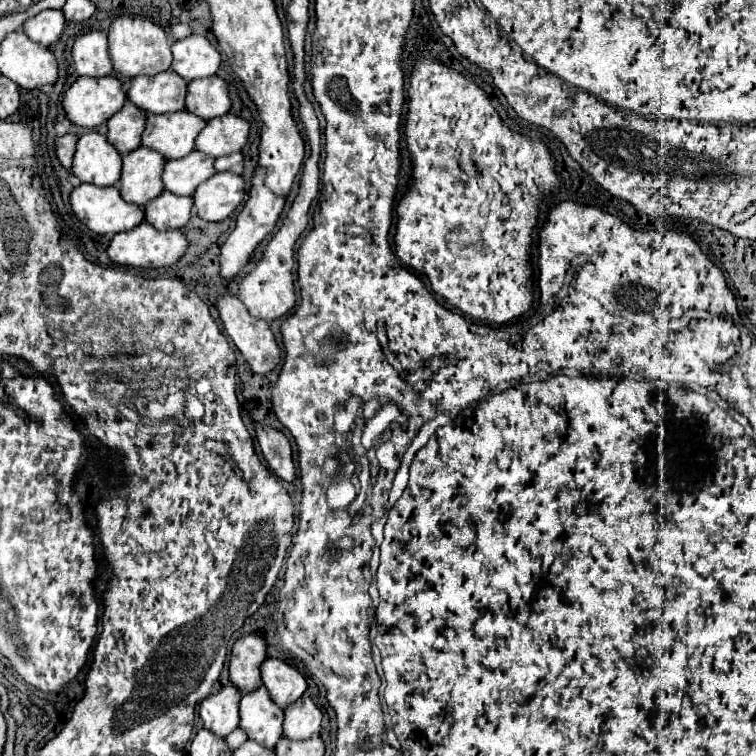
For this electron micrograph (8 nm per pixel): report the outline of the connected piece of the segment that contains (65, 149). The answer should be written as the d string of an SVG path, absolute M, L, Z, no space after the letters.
M65 134L61 138L57 138L55 148L57 148L57 158L61 160L61 164L69 170L73 164L73 154L75 154L75 146L77 146L79 136L75 134Z

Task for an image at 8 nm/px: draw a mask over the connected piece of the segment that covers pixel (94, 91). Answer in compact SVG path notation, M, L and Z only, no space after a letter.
M81 76L63 96L63 108L73 124L95 128L123 108L127 92L117 76Z

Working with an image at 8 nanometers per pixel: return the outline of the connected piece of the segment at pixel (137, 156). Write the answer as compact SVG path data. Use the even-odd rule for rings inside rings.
M145 146L123 156L123 174L119 184L123 198L141 206L157 198L165 190L161 180L165 162L167 160L159 152Z

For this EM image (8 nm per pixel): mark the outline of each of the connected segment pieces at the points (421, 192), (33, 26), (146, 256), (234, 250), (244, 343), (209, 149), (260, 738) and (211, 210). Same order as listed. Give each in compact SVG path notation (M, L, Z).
M429 58L417 60L411 74L405 136L413 160L413 182L397 206L395 252L399 260L407 268L425 274L437 294L473 320L503 326L519 318L533 302L529 256L537 208L547 194L561 186L547 146L505 128L491 100L475 82Z
M43 10L37 16L33 16L31 20L27 20L23 30L31 40L49 48L51 44L55 44L61 38L65 24L67 22L63 16L63 10Z
M141 222L133 230L119 232L109 248L107 254L115 264L125 264L125 266L135 266L135 268L161 268L161 266L171 266L175 264L185 252L187 252L187 238L181 230L157 230L149 222Z
M255 168L255 176L253 176L253 186L251 186L251 192L249 192L249 200L245 204L245 208L241 210L241 214L237 216L237 226L235 230L229 234L227 242L221 246L221 270L219 270L219 276L225 280L225 282L231 282L249 262L249 258L253 256L255 248L269 236L269 232L275 228L277 220L279 220L279 214L283 212L283 206L285 206L285 198L281 196L275 196L265 184L263 184L263 176L267 172L263 172L263 168Z
M223 294L223 296L217 298L217 310L219 310L219 316L223 320L223 326L225 326L227 334L231 336L231 340L235 342L239 352L245 356L245 360L249 362L253 372L267 374L267 372L275 370L275 366L281 362L281 352L279 352L279 346L275 342L275 336L273 336L269 324L265 320L255 320L247 312L245 304L231 294Z
M223 114L207 122L207 128L197 136L195 148L207 156L219 158L225 154L241 152L249 138L249 122L235 116Z
M259 686L241 698L241 728L247 736L263 746L275 748L277 740L283 736L283 710L271 700L265 686Z
M217 172L203 182L195 194L195 210L207 222L225 220L245 198L245 180L233 172Z

